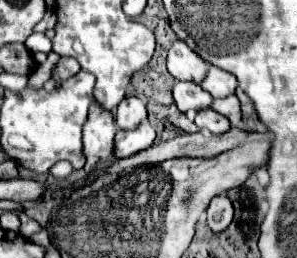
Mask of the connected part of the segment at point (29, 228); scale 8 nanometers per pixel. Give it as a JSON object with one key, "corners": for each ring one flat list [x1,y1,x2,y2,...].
{"corners":[[19,212,19,220,21,220,21,234,23,234,25,238,29,238,29,236,35,234,37,230,41,230,39,222,35,222,33,218,29,218,25,212]]}

